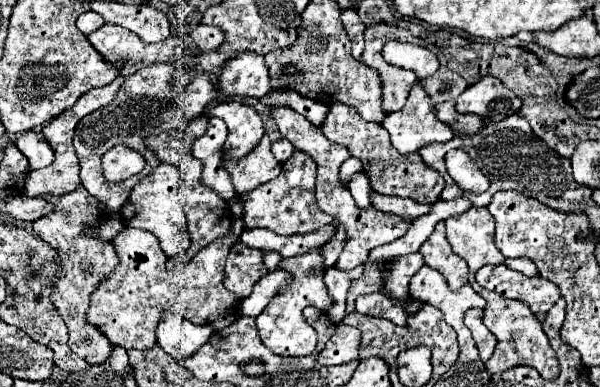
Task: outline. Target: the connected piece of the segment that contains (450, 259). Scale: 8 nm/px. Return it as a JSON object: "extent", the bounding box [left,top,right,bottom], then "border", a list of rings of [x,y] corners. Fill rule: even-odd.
{"extent":[420,223,468,291],"border":[[[444,223],[436,225],[434,233],[422,243],[420,253],[424,255],[428,267],[444,275],[452,291],[458,291],[462,285],[468,283],[468,265],[450,249],[444,235]]]}

